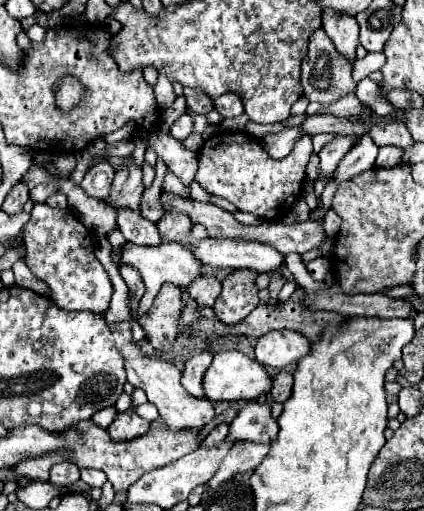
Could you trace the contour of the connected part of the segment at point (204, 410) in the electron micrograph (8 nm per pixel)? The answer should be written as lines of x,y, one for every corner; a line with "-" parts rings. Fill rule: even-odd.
128,322
116,324
112,328
112,332
114,332
116,346
120,348
120,352
124,356
124,362
126,362
128,382
134,388
140,388
140,390
146,392
148,400
158,408
160,418
164,420
164,424
168,428
172,428
172,430
200,430
200,428
204,428
206,424
210,424
216,418
216,412
214,412
214,406
212,406
210,400
206,400
206,398
194,398
194,396
190,396
184,390
184,386
180,384
180,376
182,374
180,374
180,370
172,362
150,358
150,356
146,356
146,354
142,354
138,350
138,346
132,340
130,324

